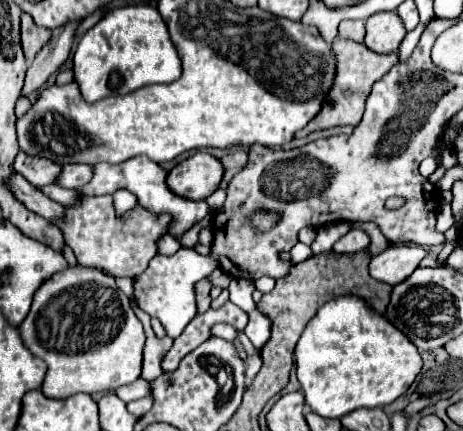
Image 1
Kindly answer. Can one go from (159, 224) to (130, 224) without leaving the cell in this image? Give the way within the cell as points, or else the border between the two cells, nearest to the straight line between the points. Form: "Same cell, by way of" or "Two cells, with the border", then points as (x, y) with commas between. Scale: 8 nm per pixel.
Same cell, by way of (145, 226)

